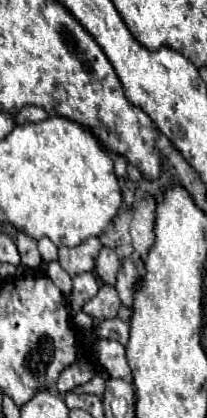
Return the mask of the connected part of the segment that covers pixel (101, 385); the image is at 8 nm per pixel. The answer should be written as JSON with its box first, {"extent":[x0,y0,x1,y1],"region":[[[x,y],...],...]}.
{"extent":[71,374,105,396],"region":[[[97,374],[97,376],[93,376],[89,382],[85,382],[85,384],[77,386],[77,388],[75,388],[75,390],[71,390],[71,392],[75,392],[75,394],[91,392],[91,394],[97,394],[97,396],[101,396],[101,394],[103,394],[103,390],[105,390],[105,378]]]}

